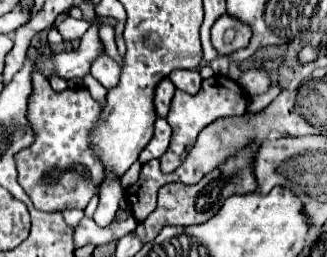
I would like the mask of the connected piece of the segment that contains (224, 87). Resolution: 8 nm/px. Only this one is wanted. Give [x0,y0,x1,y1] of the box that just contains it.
[160,75,248,173]

